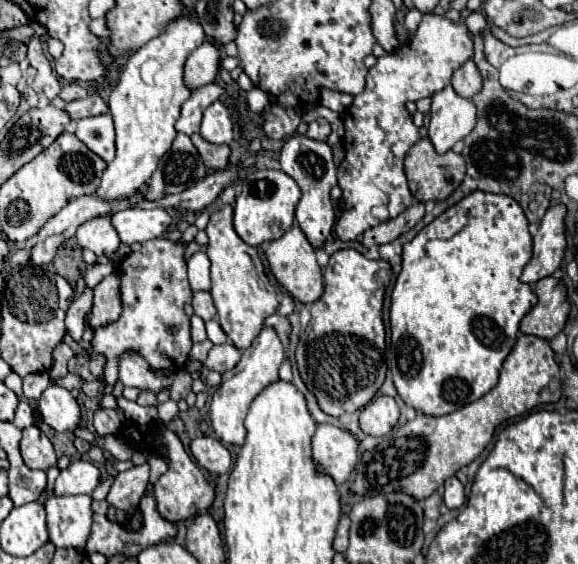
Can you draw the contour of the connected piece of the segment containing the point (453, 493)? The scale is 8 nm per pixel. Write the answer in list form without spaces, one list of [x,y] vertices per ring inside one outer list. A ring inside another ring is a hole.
[[[450,477],[446,483],[444,483],[444,505],[448,509],[460,509],[466,501],[466,495],[464,495],[464,487],[462,483],[456,479],[456,477]]]

